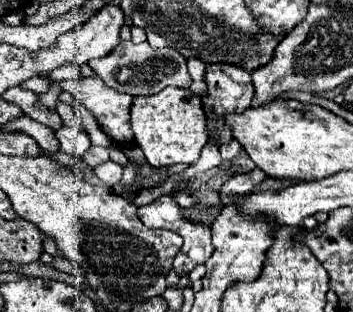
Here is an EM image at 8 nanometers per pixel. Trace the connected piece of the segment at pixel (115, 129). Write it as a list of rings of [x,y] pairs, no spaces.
[[[82,77],[82,79],[64,79],[58,81],[64,91],[74,95],[78,101],[86,105],[86,109],[96,117],[100,129],[112,137],[114,143],[124,145],[132,141],[130,115],[128,109],[132,105],[132,97],[126,93],[118,93],[108,87],[100,77]]]

